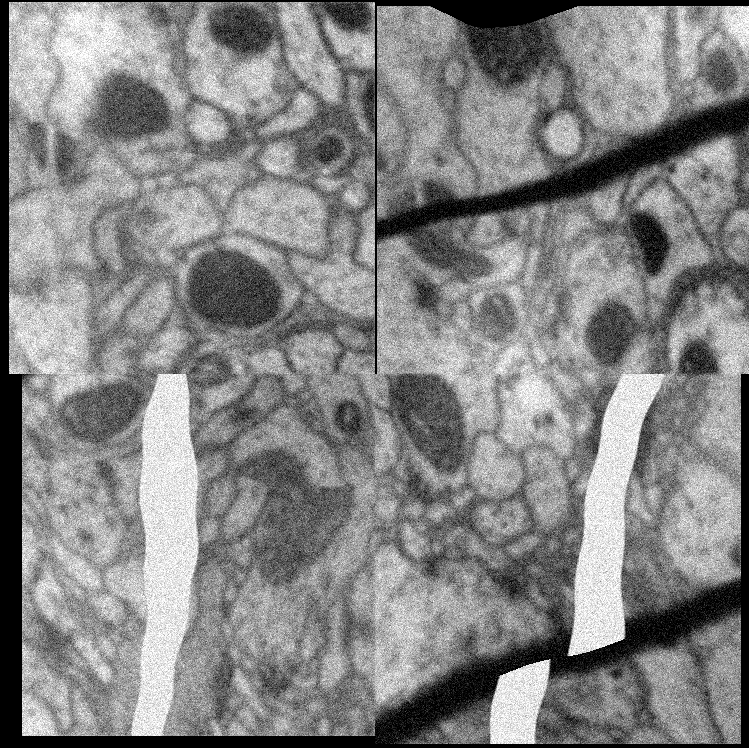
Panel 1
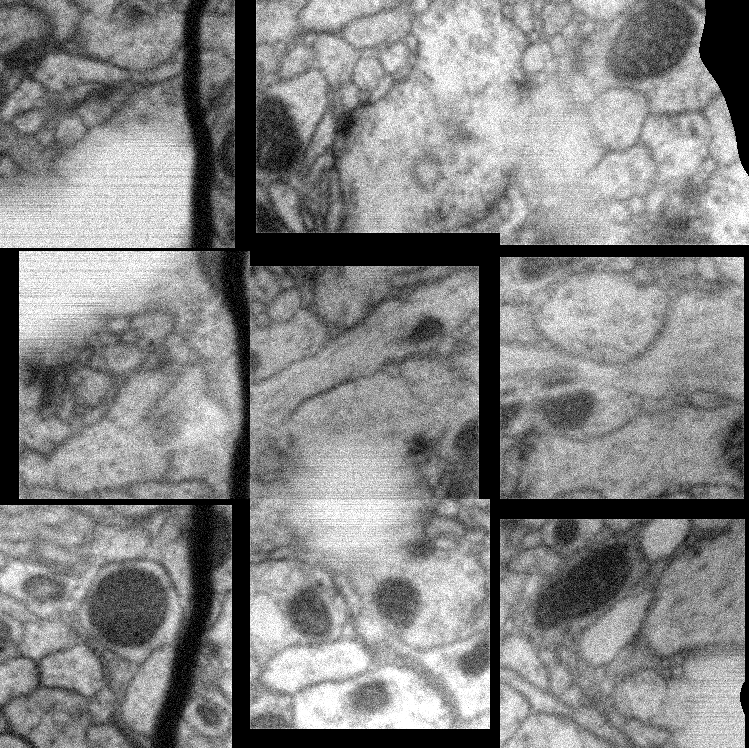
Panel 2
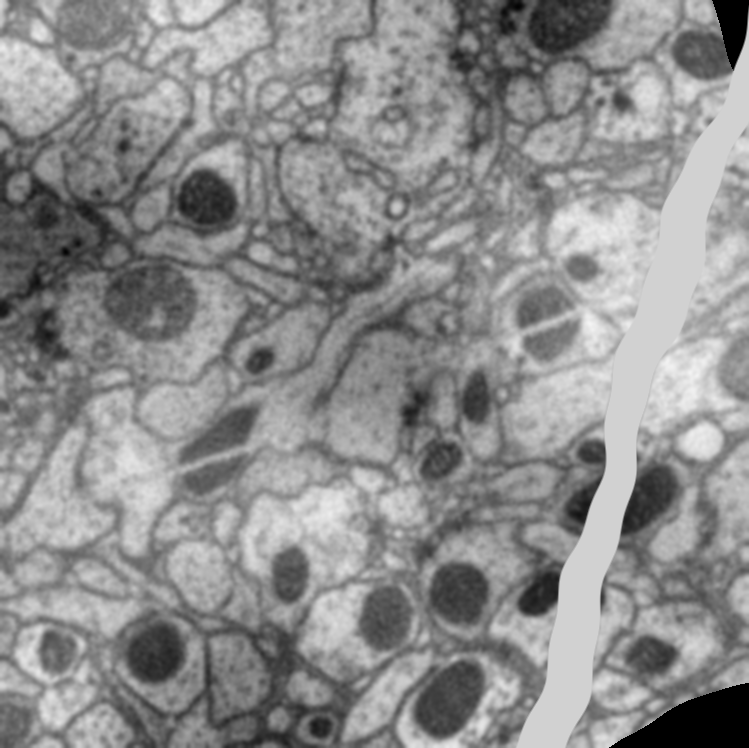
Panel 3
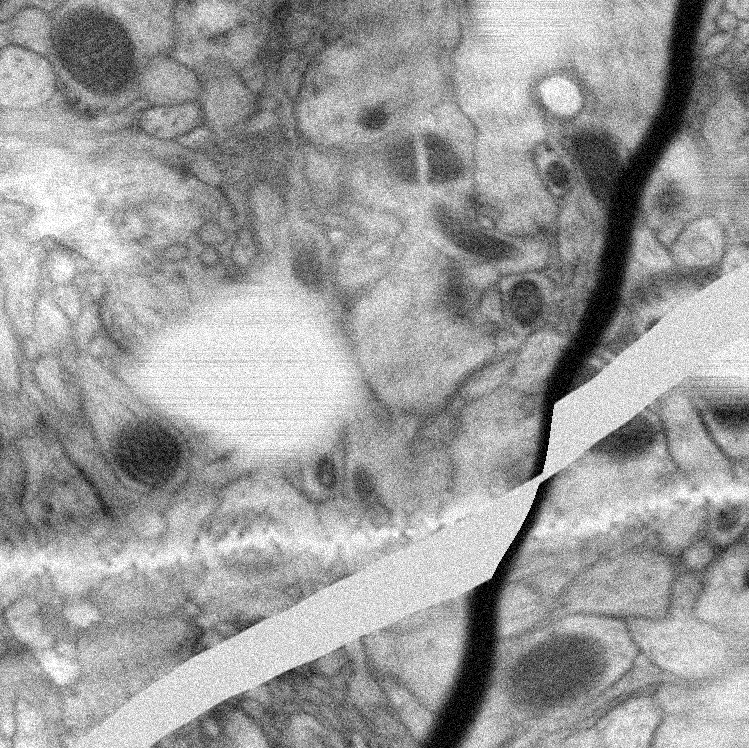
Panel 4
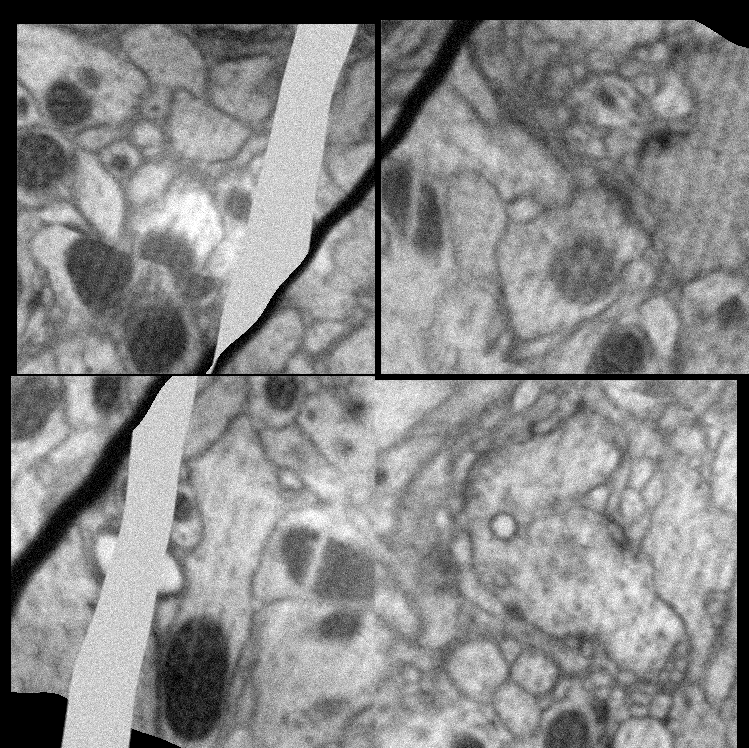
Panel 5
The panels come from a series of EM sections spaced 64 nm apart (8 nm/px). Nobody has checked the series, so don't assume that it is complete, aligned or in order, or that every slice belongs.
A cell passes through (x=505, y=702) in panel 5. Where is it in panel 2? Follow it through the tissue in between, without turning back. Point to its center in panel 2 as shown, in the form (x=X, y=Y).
(x=617, y=116)

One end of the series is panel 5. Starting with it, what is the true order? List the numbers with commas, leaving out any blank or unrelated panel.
5, 3, 4, 1, 2

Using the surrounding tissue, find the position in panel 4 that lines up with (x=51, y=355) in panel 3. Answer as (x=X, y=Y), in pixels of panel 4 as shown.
(x=309, y=669)

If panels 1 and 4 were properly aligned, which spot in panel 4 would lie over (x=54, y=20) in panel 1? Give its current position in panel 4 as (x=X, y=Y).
(x=452, y=420)

